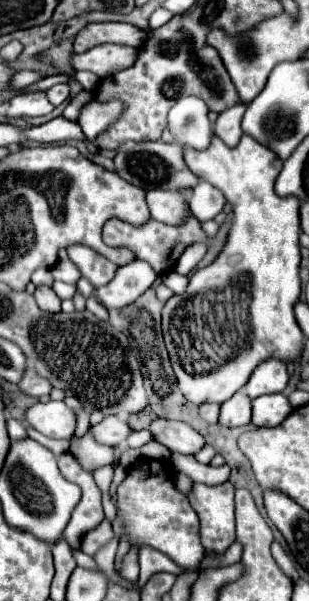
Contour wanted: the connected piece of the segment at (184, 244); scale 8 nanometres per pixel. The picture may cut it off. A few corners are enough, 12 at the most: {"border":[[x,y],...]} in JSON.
{"border":[[111,219],[103,241],[129,247],[161,275],[181,253],[205,241],[201,221],[181,227]]}

